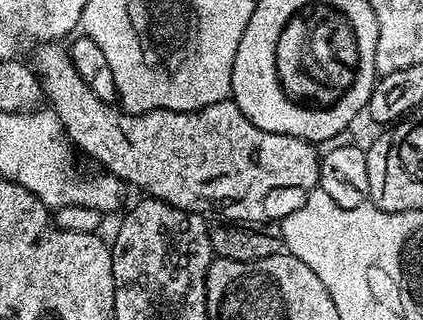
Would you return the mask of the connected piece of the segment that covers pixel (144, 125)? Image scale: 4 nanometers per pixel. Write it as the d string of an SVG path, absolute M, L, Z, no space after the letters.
M41 42L35 49L37 49L37 64L35 63L35 66L38 68L40 87L43 94L46 96L47 102L52 102L49 103L51 110L55 111L57 117L60 118L60 123L64 127L65 135L68 136L69 140L71 140L79 150L81 147L90 158L97 159L97 161L104 166L107 174L119 179L121 183L127 185L129 188L137 187L138 190L144 191L140 193L143 193L145 196L160 199L163 203L169 203L170 205L174 205L175 208L180 208L183 211L208 213L208 210L212 209L218 211L226 218L223 220L232 223L252 225L252 217L254 217L254 225L258 225L258 217L262 217L262 195L265 195L270 189L297 186L309 192L320 182L321 152L318 150L317 144L308 143L304 139L299 139L298 137L290 137L282 133L270 133L266 129L258 129L258 125L254 125L247 119L242 113L242 109L238 109L238 105L232 102L231 98L223 99L221 103L215 103L214 105L206 105L197 111L148 111L144 115L130 115L121 110L119 106L102 101L92 92L90 85L86 85L86 81L82 81L82 77L78 77L78 69L74 69L69 48L65 46L63 42Z

